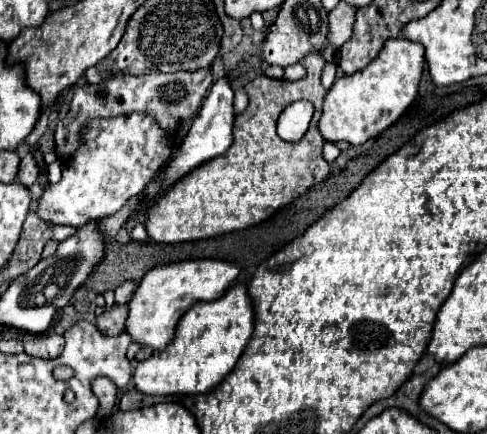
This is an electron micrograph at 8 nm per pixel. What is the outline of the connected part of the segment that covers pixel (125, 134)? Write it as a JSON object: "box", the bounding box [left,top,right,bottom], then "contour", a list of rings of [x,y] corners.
{"box":[34,114,176,228],"contour":[[[128,114],[94,118],[80,130],[78,150],[64,160],[62,180],[48,184],[36,202],[34,212],[48,224],[80,228],[92,218],[106,218],[118,212],[128,198],[140,194],[154,172],[172,154],[176,142],[170,132],[154,122],[150,114]]]}

